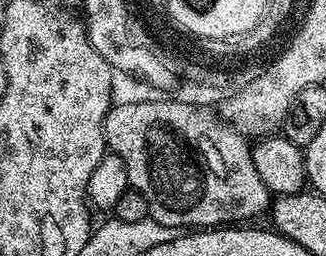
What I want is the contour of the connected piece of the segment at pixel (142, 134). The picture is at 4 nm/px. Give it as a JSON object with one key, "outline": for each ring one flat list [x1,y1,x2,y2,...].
{"outline":[[167,101,169,103,119,103,112,106,111,111,105,117,103,122,103,141,109,148,110,154,121,157,125,161,127,170,128,184,134,190,141,193,147,202,147,213,150,218,157,220,161,225,178,227,180,229,214,229,224,225,237,225,242,221,255,221,258,215,266,216,273,202,271,190,261,181,257,174,257,165,253,165,251,156,252,144,247,143,247,139,239,131,234,131,231,127,226,127,219,119,214,119,210,115,206,106,196,105,194,103,179,103,176,101]]}

